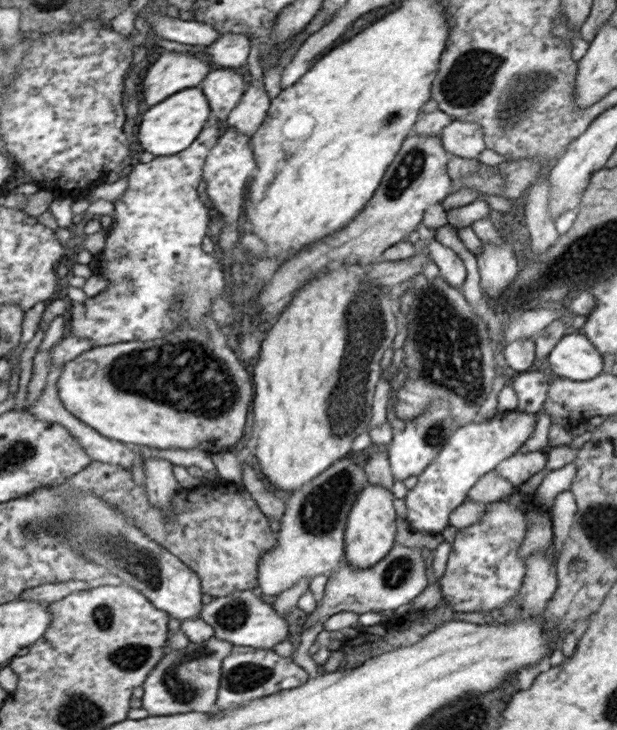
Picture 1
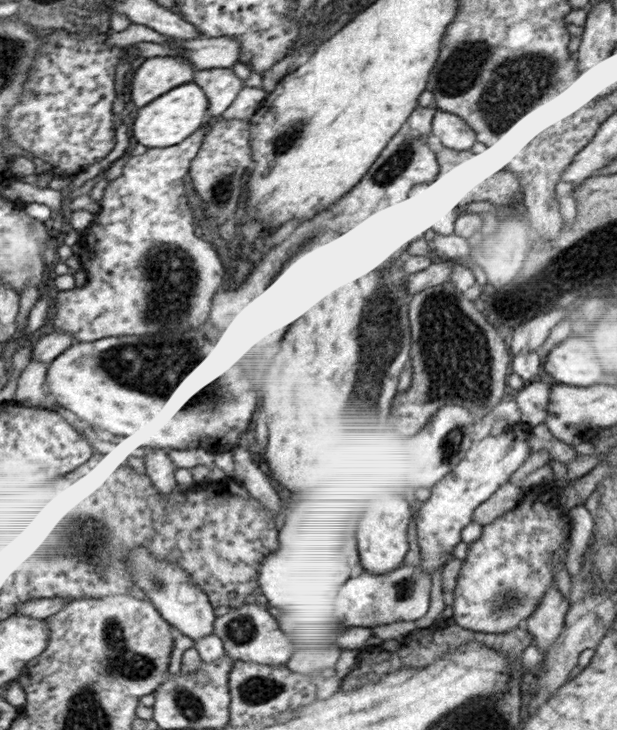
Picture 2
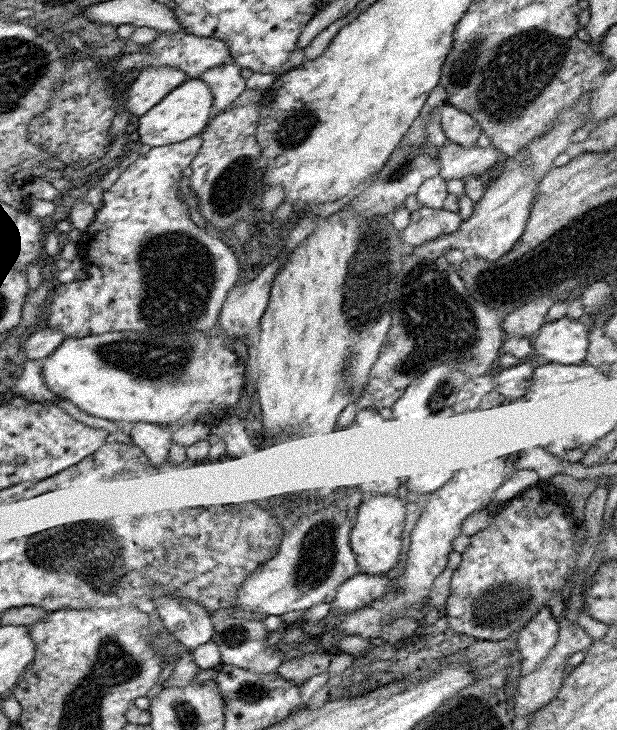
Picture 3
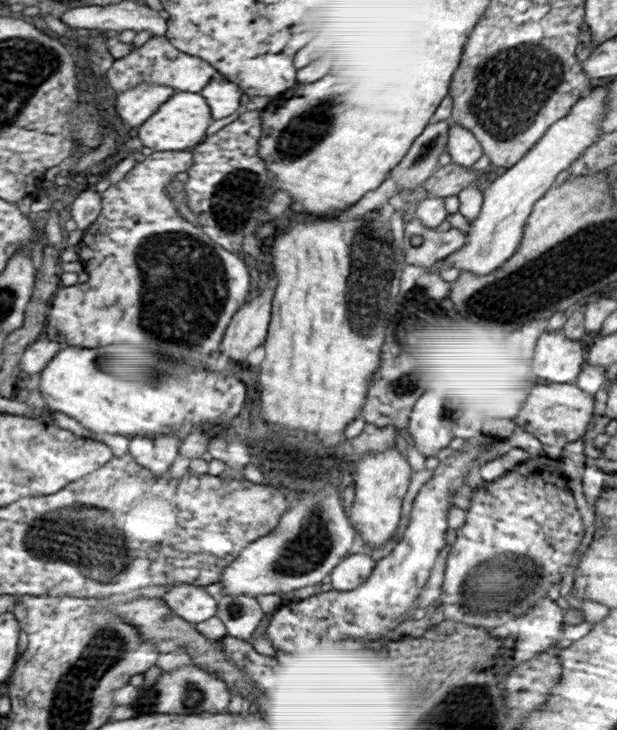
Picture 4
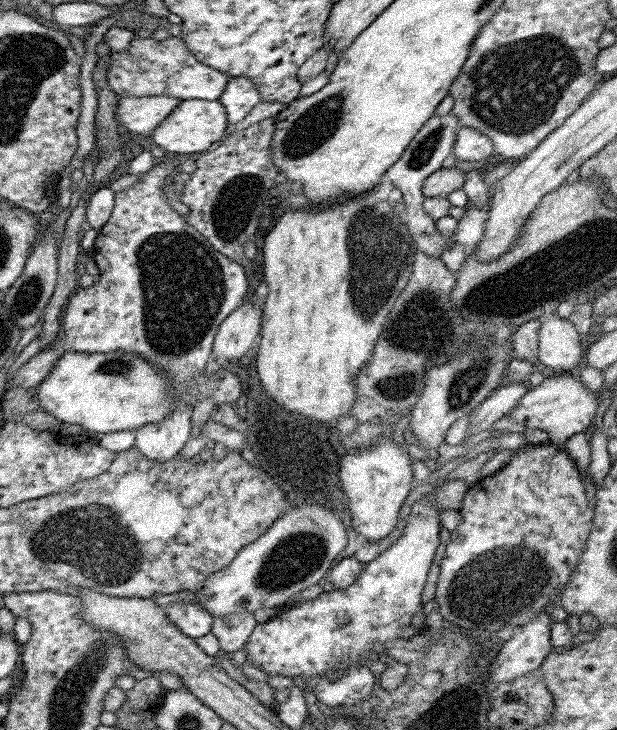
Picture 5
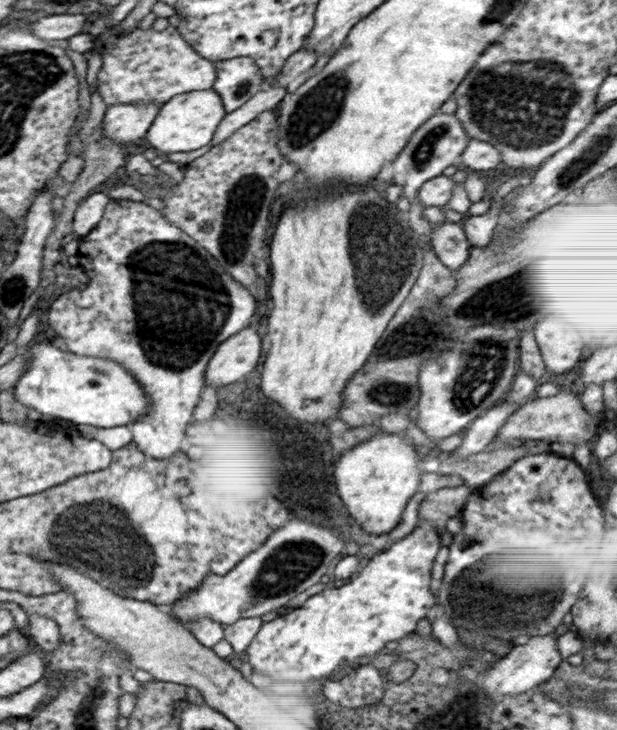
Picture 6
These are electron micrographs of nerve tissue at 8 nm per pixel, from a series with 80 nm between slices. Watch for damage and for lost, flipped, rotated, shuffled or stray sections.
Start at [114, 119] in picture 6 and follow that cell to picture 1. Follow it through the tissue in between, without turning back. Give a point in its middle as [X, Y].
[174, 71]

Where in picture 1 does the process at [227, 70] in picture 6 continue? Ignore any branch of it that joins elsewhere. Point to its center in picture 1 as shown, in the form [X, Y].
[223, 89]

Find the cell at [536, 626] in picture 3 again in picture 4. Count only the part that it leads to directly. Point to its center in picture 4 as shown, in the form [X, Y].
[541, 629]

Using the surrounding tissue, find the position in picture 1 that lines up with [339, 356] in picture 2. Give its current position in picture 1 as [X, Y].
[326, 341]

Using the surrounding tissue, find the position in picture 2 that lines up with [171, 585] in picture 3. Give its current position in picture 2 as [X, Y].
[174, 578]

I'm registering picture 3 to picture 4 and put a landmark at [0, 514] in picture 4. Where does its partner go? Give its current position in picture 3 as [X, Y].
[1, 497]

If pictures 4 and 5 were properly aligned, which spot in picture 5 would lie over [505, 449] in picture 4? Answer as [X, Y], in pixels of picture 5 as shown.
[509, 442]

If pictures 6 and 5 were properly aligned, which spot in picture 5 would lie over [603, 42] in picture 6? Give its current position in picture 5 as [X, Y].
[596, 14]

